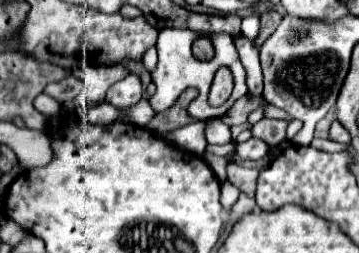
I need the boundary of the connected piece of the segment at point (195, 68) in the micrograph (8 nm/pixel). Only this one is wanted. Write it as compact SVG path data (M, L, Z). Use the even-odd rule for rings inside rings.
M161 29L159 31L159 39L157 39L157 53L159 53L159 63L157 63L157 69L151 73L153 77L153 83L157 85L157 91L155 95L151 97L151 107L155 111L165 111L169 109L177 97L187 89L187 87L195 87L199 91L197 99L193 99L187 107L189 115L195 117L197 121L207 121L207 119L217 119L217 117L223 117L227 113L227 109L247 93L247 85L245 85L245 69L239 61L239 55L235 51L235 45L233 45L233 37L227 35L227 33L215 33L211 39L215 43L215 57L211 61L199 61L193 57L191 53L191 43L197 35L193 31L187 31L187 29ZM221 65L229 65L231 71L233 71L233 77L235 77L235 89L231 93L231 97L227 99L225 105L221 107L211 107L207 103L207 93L209 93L209 87L211 87L211 81L213 81L213 75L215 71L221 67Z

